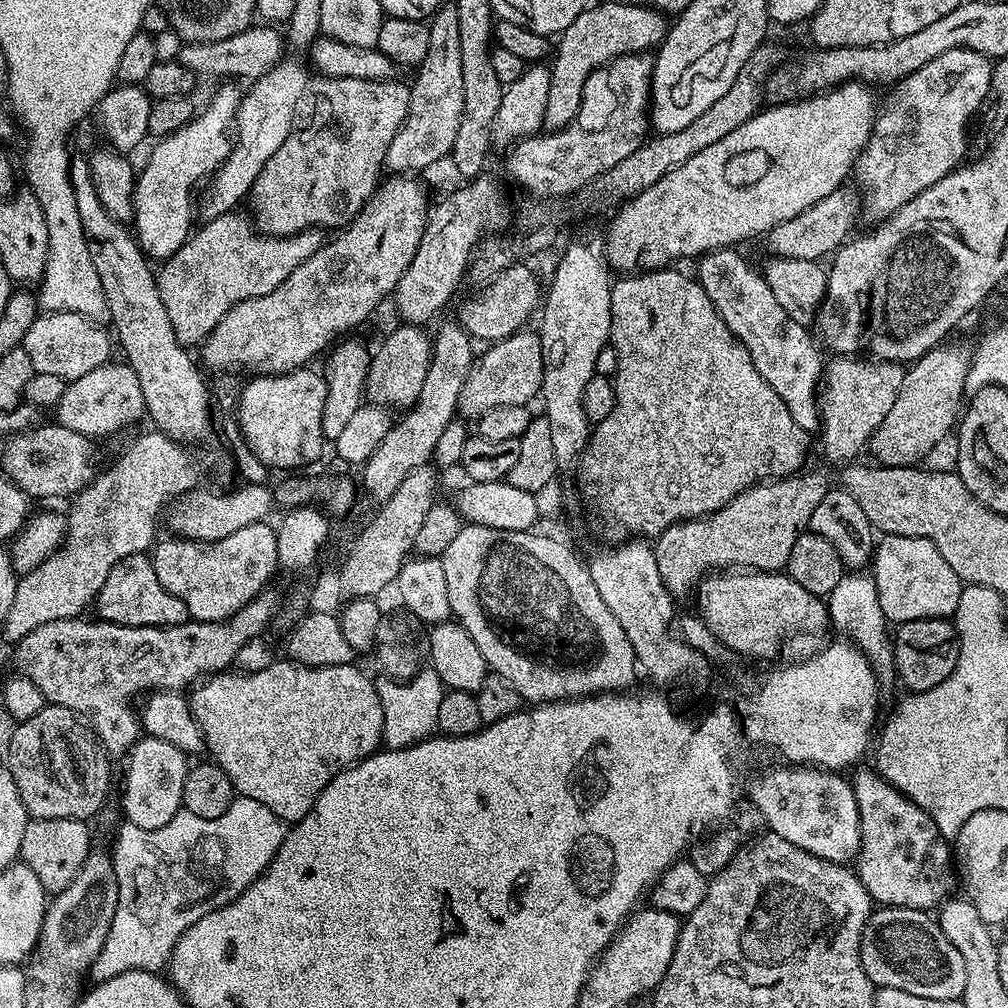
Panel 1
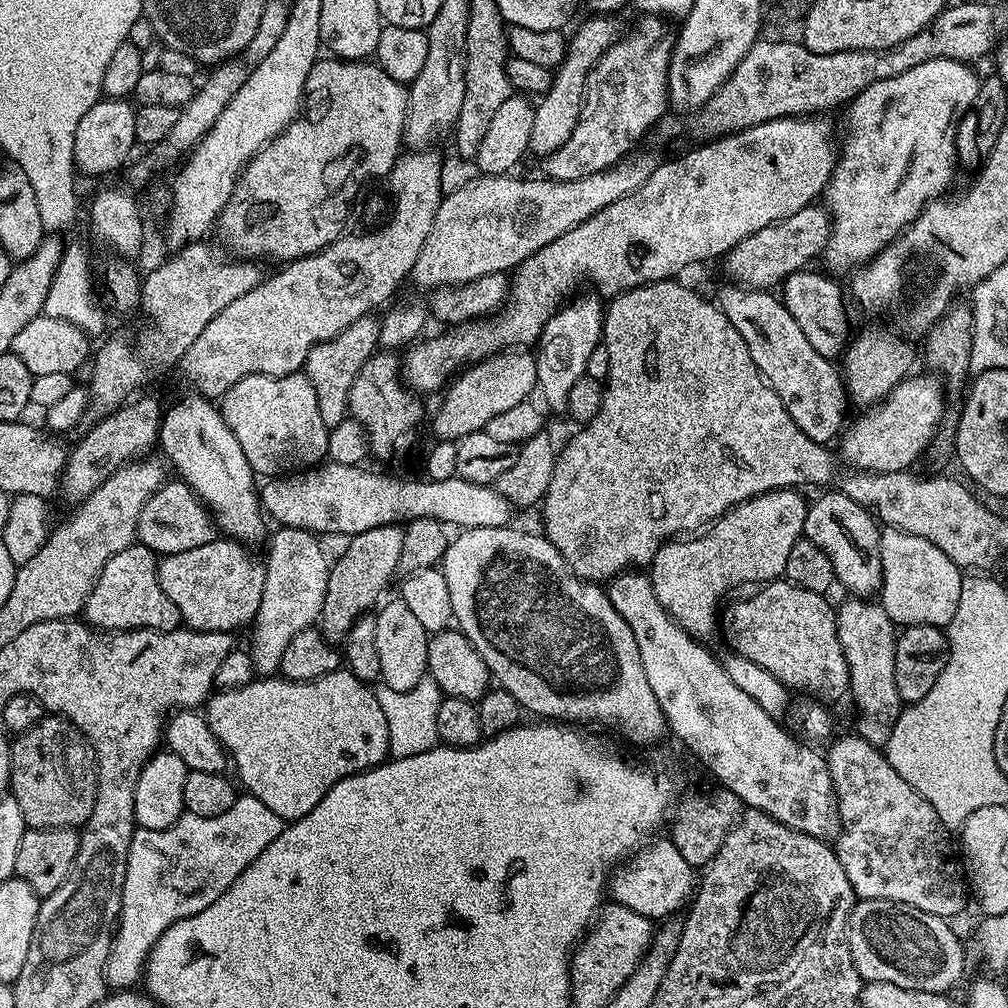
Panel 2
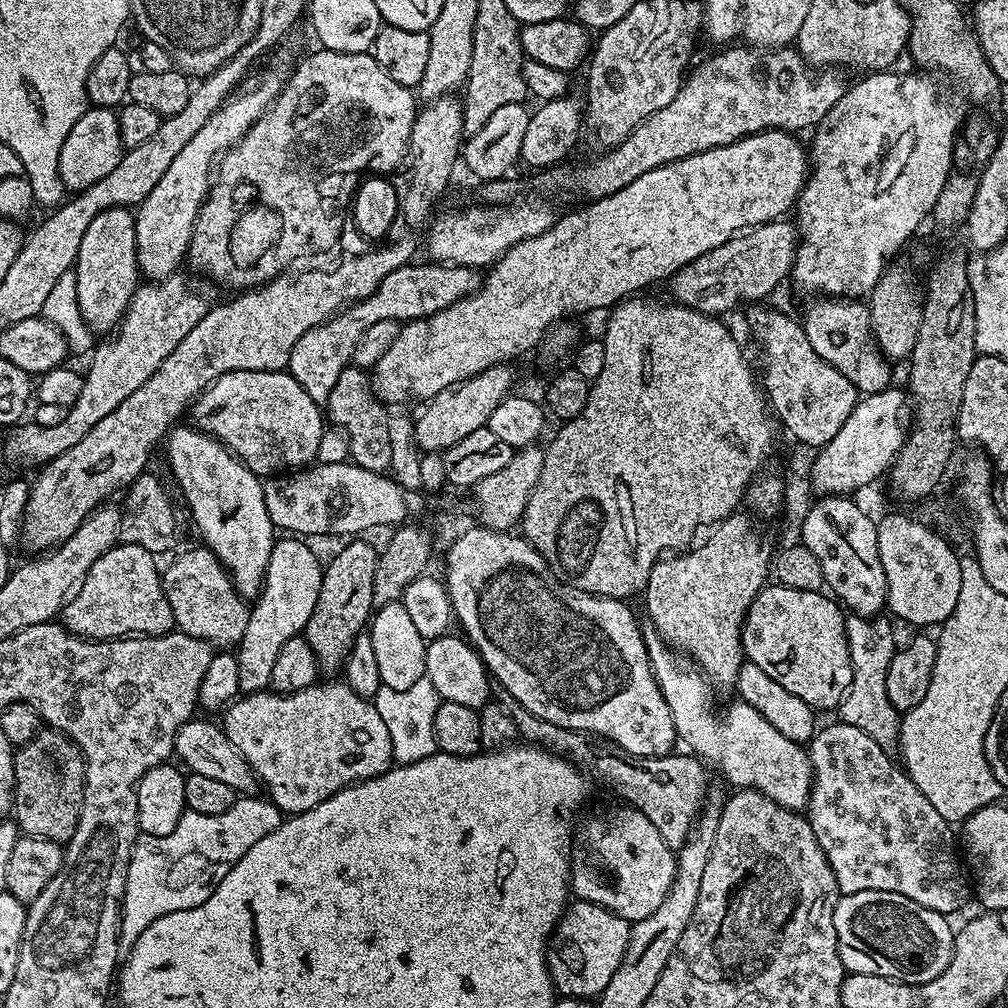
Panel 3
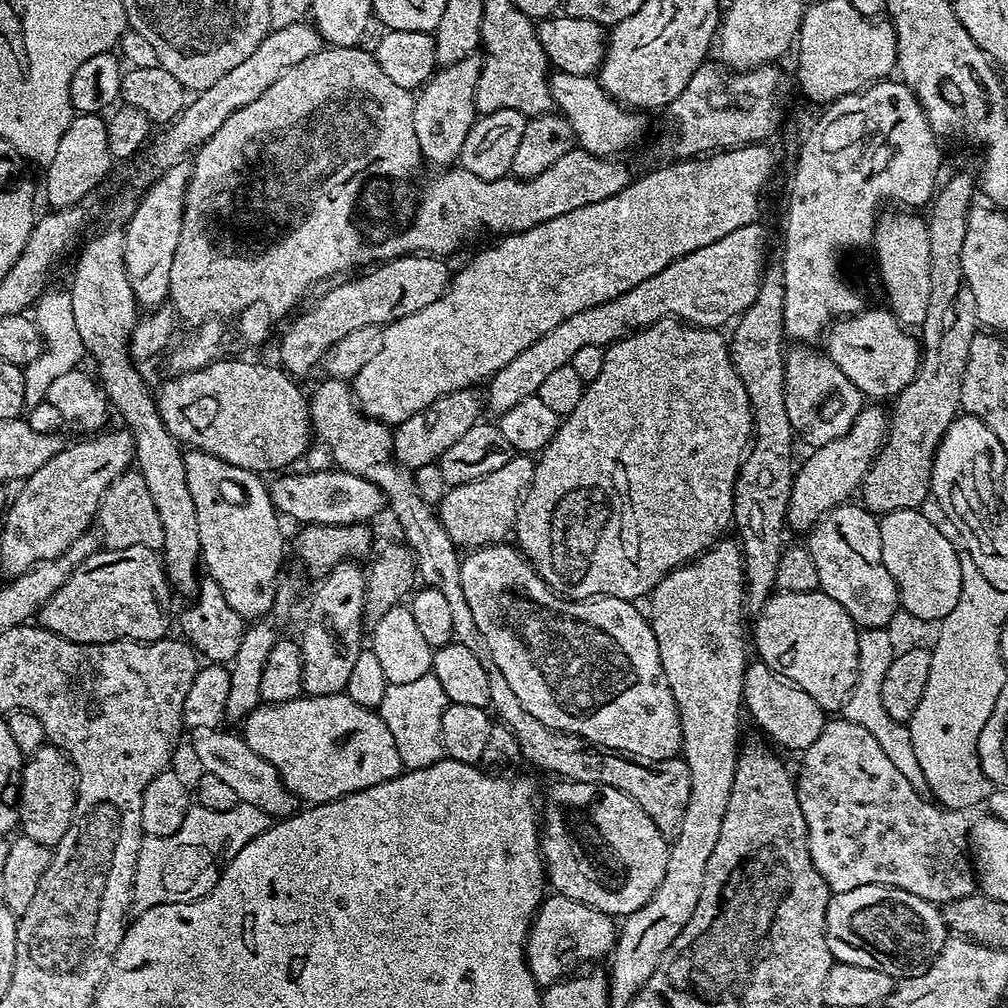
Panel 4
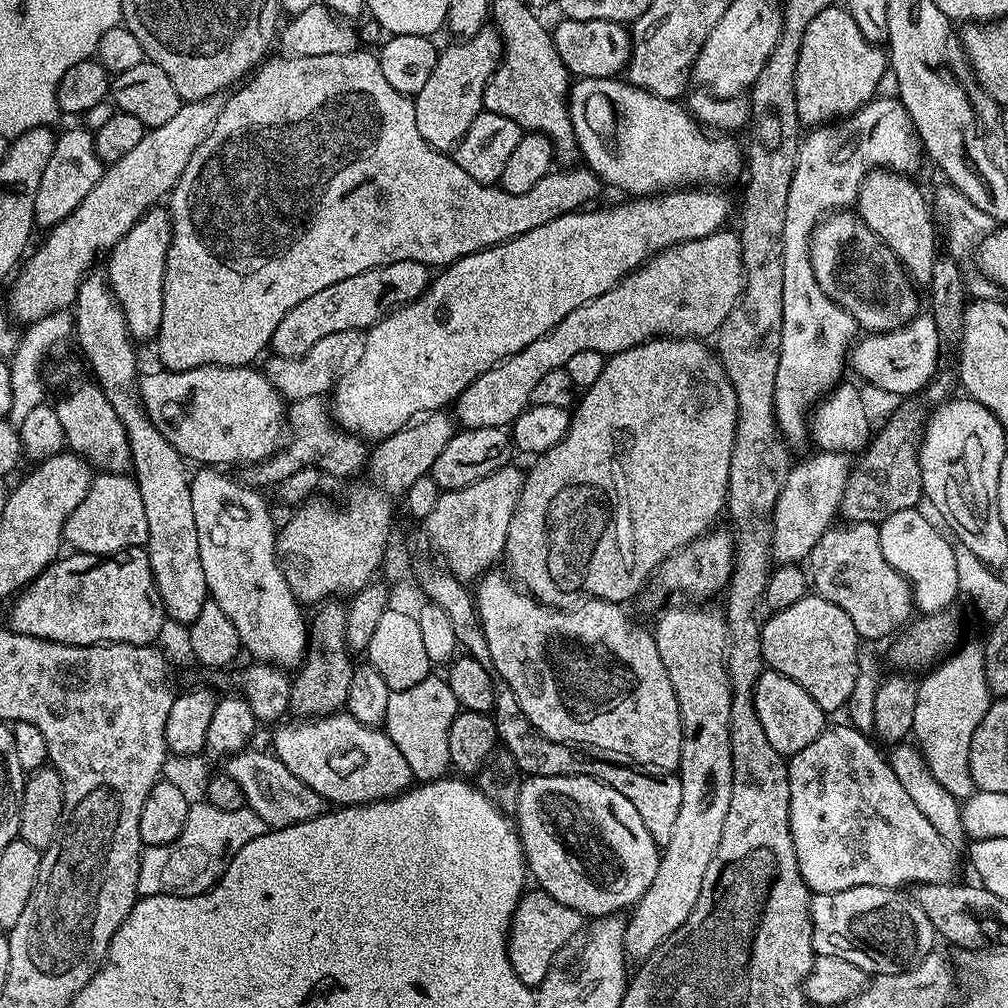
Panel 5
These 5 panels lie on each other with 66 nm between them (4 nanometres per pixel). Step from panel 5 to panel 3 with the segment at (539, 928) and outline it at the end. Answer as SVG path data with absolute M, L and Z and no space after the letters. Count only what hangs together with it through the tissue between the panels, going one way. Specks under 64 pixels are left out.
M576 900L569 903L565 913L560 917L560 923L554 929L554 954L548 956L548 975L554 981L554 987L561 997L575 998L577 1000L591 1001L610 986L610 978L614 978L614 970L622 962L622 958L628 949L628 939L632 929L629 921L623 920L618 914L614 914L601 904L591 904L589 900Z

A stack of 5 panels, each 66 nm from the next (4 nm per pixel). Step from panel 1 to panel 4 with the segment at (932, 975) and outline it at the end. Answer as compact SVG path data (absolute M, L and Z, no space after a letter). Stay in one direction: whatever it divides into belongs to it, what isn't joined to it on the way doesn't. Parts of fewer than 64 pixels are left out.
M875 884L828 897L824 937L833 961L841 964L878 970L893 978L917 976L931 966L949 935L941 909L906 890Z

